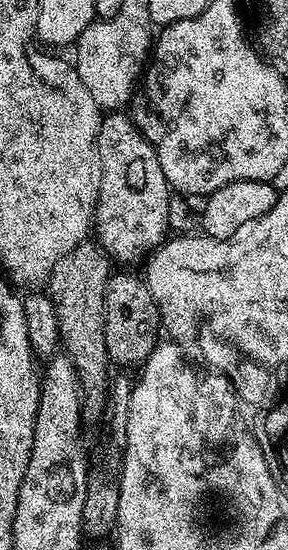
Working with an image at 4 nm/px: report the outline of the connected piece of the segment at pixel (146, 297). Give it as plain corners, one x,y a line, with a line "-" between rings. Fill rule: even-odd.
114,271
105,287
103,298
103,322
107,338
107,354
114,365
122,364
122,369
140,366
156,350
159,337
162,335
161,315
151,298
151,290
145,285
140,275
132,276
132,271

